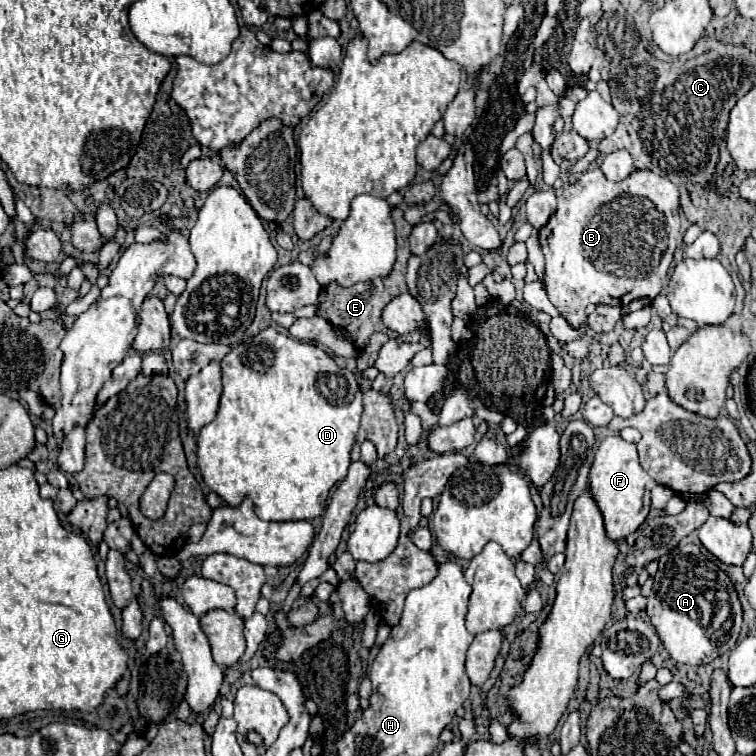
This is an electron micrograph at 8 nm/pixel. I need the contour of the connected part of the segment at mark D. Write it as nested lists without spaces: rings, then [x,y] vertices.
[[[266,327],[252,339],[236,345],[230,349],[230,353],[222,359],[222,397],[220,397],[220,409],[208,425],[204,425],[198,433],[198,469],[202,473],[204,483],[220,495],[220,499],[228,505],[240,505],[242,499],[248,495],[254,501],[256,515],[260,519],[270,521],[292,521],[292,519],[314,519],[324,513],[328,491],[334,483],[342,481],[348,473],[350,465],[350,449],[354,445],[354,437],[360,427],[360,415],[362,415],[362,391],[358,387],[358,381],[352,371],[346,371],[336,365],[336,361],[318,345],[298,341],[286,333],[276,331],[274,327]]]

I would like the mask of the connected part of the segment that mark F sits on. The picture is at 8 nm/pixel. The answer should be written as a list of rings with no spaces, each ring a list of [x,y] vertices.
[[[610,435],[600,443],[596,459],[590,469],[588,487],[592,499],[596,501],[602,513],[606,535],[612,541],[628,537],[642,525],[642,521],[650,511],[650,491],[654,485],[656,481],[638,463],[638,453],[634,443],[624,441],[620,435]]]

